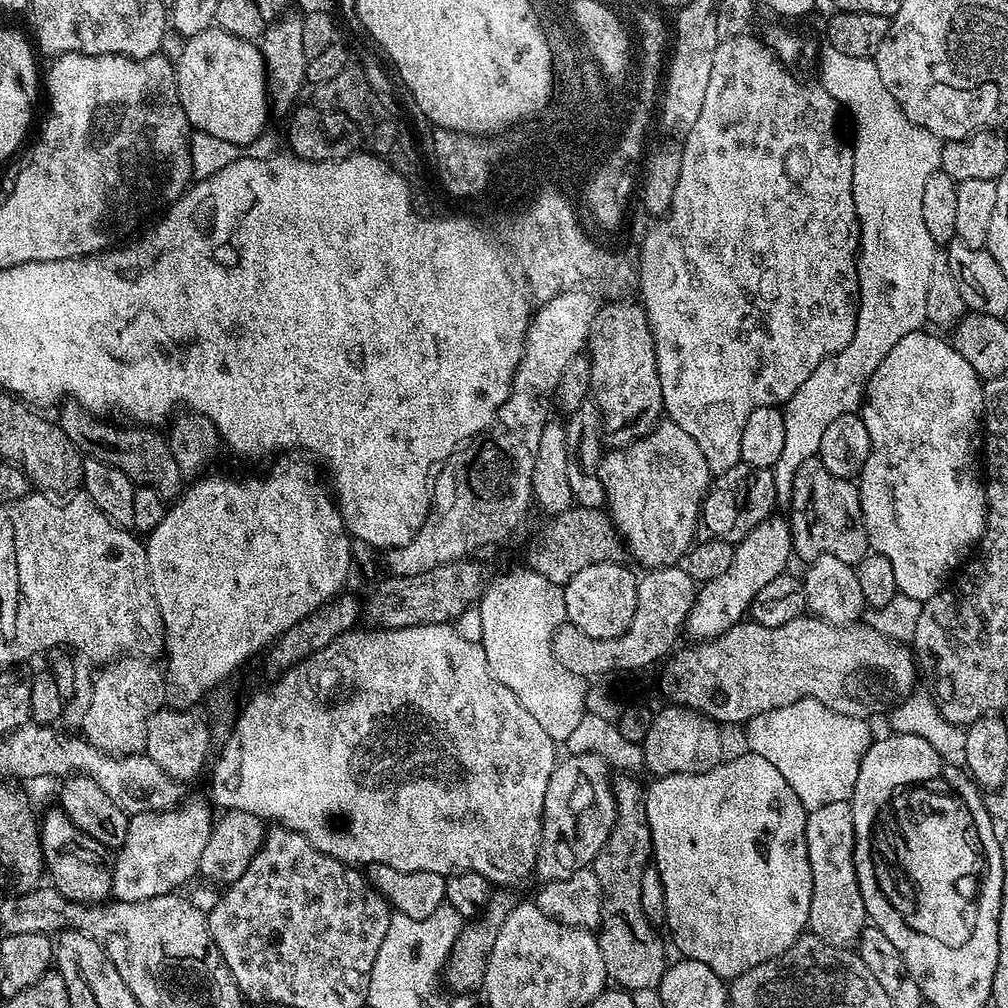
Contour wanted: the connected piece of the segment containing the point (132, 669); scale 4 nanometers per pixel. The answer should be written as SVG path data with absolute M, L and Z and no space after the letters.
M132 664L129 668L116 668L120 666L112 666L107 670L101 671L104 672L100 677L96 680L96 685L92 688L92 697L88 700L88 705L84 708L84 731L82 731L82 736L85 740L91 743L94 747L98 749L100 752L104 752L105 755L111 757L125 757L128 755L138 755L143 753L145 749L148 747L148 720L151 719L154 713L158 711L161 707L160 700L156 697L156 684L151 680L150 677L147 676L146 673L143 672L142 669L139 668L138 665Z

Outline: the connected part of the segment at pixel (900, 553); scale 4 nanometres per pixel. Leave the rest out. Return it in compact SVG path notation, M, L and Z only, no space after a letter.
M921 330L906 334L906 338L902 338L902 342L894 345L890 354L886 354L886 358L878 366L876 373L868 379L866 395L862 401L862 415L866 422L866 430L870 430L872 449L868 455L866 466L858 477L862 514L864 515L864 525L868 531L871 551L890 558L890 566L894 566L894 578L898 592L920 601L930 600L942 591L946 584L944 579L948 575L951 577L965 563L966 556L960 552L966 551L971 544L973 547L979 541L980 537L984 535L986 523L986 488L981 477L980 480L976 477L976 460L972 457L972 439L975 438L976 428L978 432L978 425L982 420L984 403L982 380L976 375L970 362L966 362L966 358L962 358L962 354L958 354L947 339L939 340L938 337L927 336L926 333L927 331Z

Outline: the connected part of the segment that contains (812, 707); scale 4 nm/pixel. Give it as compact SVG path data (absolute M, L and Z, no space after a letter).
M799 700L790 706L763 712L747 721L748 744L753 753L774 766L790 782L794 794L811 810L826 802L851 801L860 764L873 743L867 719L843 716L817 700Z

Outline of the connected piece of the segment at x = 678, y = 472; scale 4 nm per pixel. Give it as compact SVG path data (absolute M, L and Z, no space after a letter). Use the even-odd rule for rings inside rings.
M661 420L661 424L653 432L646 433L641 440L636 440L625 448L616 448L613 452L605 451L594 469L595 479L596 476L600 479L600 488L608 499L607 515L619 539L620 536L624 539L629 554L644 570L675 565L692 547L697 539L696 524L698 528L702 520L702 501L710 479L708 463L702 450L698 450L698 442L694 442L694 438L690 438L690 434L686 434L686 430L682 430L682 426L678 426L673 420Z

